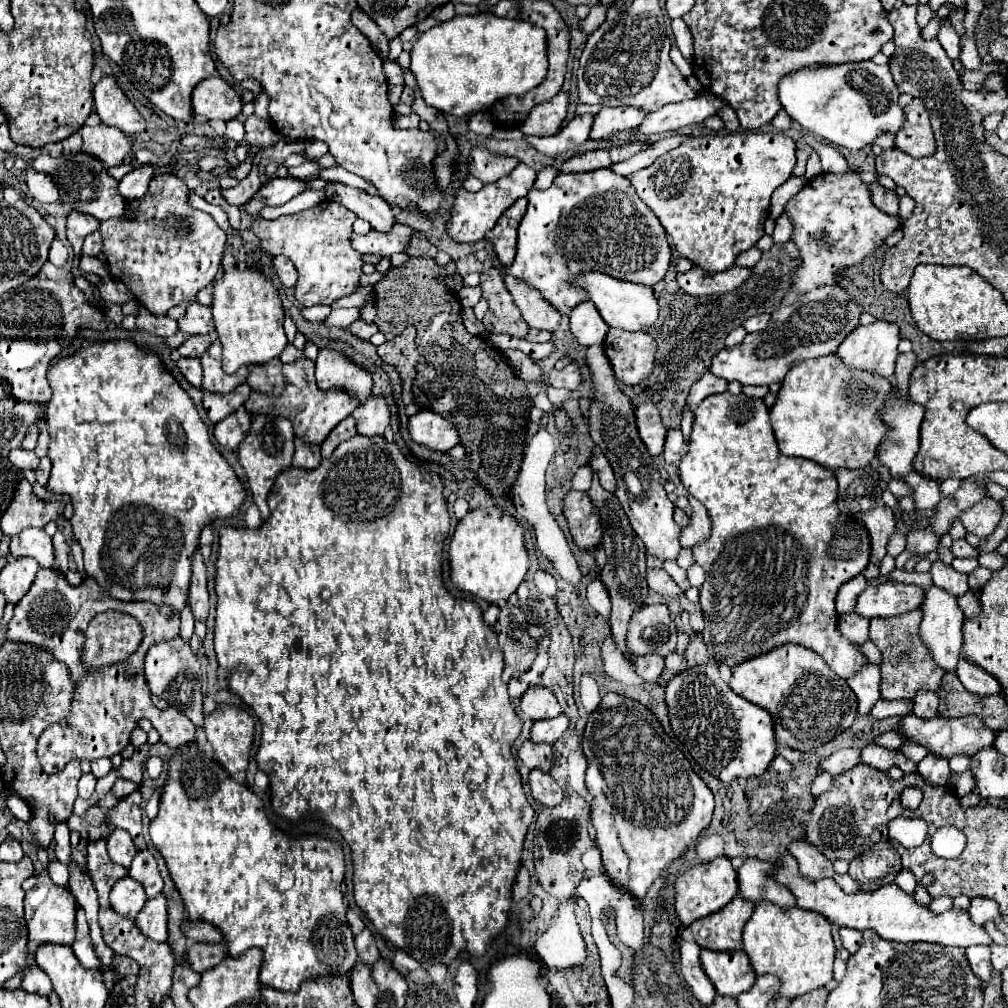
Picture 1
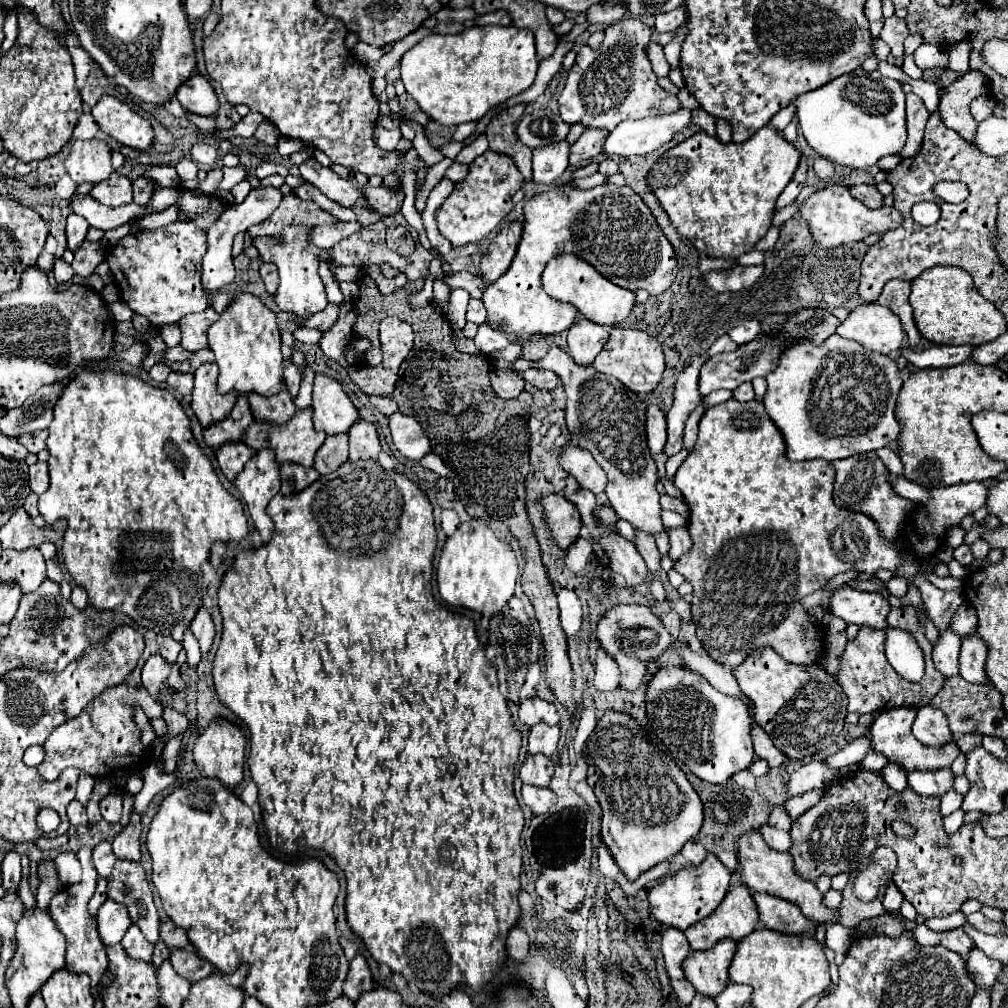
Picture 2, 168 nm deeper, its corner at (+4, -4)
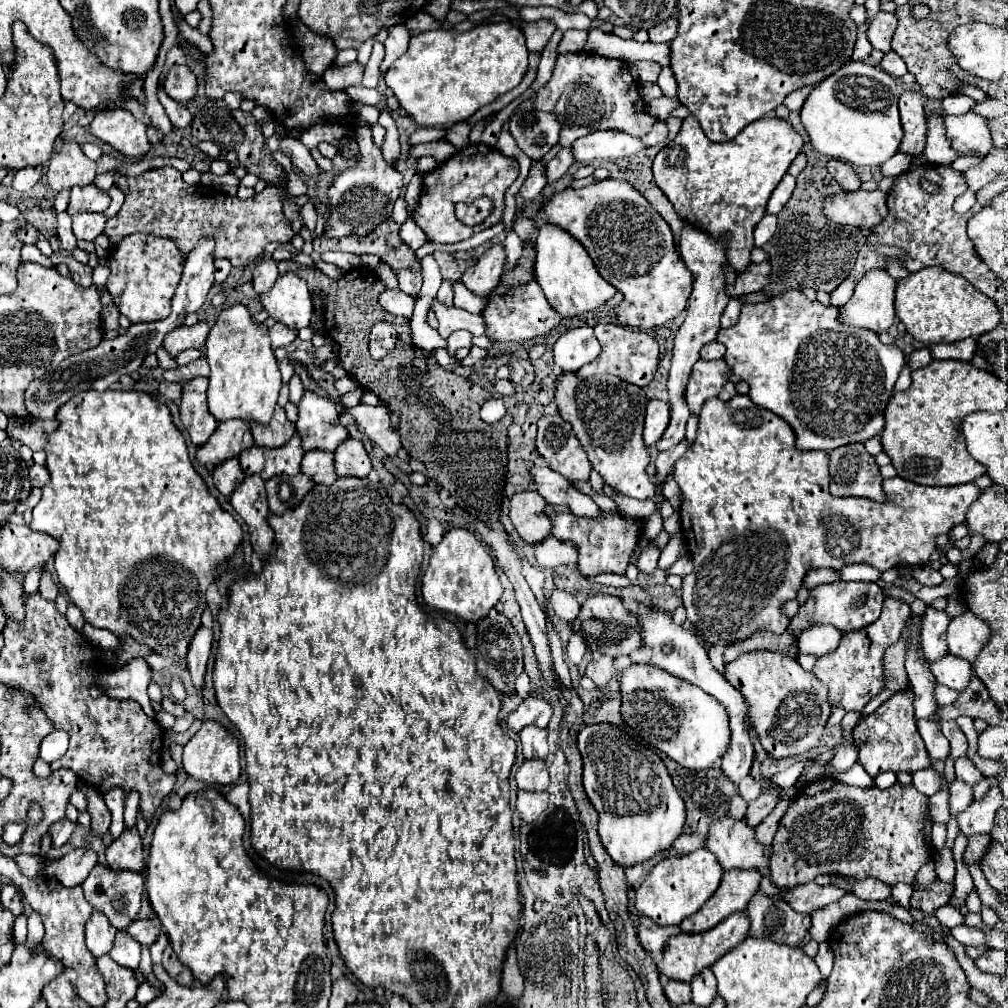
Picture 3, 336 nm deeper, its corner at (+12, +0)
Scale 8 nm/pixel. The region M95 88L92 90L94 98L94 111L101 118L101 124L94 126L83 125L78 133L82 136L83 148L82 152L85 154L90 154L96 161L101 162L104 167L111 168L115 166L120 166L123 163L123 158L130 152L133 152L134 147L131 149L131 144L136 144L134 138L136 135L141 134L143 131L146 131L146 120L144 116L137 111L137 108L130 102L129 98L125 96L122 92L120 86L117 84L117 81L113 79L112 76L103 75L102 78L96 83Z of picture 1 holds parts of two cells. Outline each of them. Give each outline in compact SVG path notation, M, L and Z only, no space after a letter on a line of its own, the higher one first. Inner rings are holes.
M103 75L94 87L94 111L103 124L118 128L132 138L146 131L144 116L125 96L112 76Z
M103 123L93 128L83 125L78 133L83 138L82 152L90 154L107 169L120 166L125 155L133 152L134 147L131 149L131 144L136 144L134 138Z

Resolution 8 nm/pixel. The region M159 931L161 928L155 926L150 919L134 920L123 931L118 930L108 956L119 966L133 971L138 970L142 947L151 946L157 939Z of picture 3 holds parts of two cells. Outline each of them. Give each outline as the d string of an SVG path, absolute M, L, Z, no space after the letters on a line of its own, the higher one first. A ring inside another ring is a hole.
M150 919L144 920L134 920L130 925L127 925L126 929L123 932L135 938L136 942L143 946L151 946L155 939L157 939L159 931L161 931L160 927L155 926L155 924Z
M118 930L108 956L119 966L135 971L138 970L140 964L142 947L139 942L135 941L135 938L122 930Z

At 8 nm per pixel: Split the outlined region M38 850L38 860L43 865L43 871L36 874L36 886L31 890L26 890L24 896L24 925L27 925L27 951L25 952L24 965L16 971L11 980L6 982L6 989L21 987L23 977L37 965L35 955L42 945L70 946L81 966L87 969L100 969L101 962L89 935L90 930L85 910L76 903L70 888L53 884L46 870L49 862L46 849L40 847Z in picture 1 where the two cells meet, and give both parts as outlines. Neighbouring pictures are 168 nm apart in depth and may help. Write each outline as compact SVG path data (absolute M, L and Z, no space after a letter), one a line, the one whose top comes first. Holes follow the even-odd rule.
M40 847L38 850L38 860L43 865L43 871L36 874L36 886L31 890L26 890L24 896L24 925L27 925L27 951L25 952L24 965L16 971L11 980L6 982L6 989L21 987L23 977L37 965L35 955L42 945L71 947L76 935L75 911L77 903L75 896L71 893L70 888L53 884L46 870L49 862L46 849Z
M76 905L75 911L76 935L72 943L73 954L81 966L87 969L100 969L100 960L98 953L94 950L94 943L89 935L89 924L86 920L85 910L83 907Z

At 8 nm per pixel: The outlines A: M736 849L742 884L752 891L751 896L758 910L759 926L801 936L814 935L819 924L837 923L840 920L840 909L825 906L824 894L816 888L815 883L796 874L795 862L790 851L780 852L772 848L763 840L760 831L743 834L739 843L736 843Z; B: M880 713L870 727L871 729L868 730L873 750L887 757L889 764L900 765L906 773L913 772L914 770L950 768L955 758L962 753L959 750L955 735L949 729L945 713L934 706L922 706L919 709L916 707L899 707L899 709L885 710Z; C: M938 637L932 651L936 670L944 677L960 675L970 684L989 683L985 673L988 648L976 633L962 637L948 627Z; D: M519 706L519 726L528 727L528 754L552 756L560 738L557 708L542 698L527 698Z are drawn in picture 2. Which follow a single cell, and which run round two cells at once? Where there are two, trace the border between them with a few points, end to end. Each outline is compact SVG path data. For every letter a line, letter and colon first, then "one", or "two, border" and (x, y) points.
A: two, border (752, 892), (766, 892), (792, 901), (816, 925)
B: two, border (918, 709), (911, 725), (912, 734), (916, 738), (924, 744), (939, 746), (954, 738)
C: two, border (962, 637), (957, 661), (960, 674)
D: two, border (558, 725), (540, 722), (530, 729)

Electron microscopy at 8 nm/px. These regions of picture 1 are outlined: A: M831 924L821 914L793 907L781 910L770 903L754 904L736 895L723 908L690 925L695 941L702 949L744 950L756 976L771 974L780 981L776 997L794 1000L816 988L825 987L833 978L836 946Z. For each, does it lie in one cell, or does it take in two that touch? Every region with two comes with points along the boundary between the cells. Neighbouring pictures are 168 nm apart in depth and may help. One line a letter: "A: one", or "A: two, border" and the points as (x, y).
A: two, border (756, 904), (742, 929), (742, 948)

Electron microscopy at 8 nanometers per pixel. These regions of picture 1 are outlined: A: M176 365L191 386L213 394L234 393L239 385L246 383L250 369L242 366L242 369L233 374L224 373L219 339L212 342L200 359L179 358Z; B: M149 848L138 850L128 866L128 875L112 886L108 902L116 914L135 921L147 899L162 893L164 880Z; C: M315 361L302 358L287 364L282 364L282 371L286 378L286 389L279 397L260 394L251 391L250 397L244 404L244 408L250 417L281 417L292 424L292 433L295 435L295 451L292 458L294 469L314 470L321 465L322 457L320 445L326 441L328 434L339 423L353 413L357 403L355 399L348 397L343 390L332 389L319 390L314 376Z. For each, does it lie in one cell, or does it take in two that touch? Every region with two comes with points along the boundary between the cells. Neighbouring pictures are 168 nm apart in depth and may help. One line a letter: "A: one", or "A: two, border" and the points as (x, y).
A: two, border (200, 359), (201, 373), (200, 387)
B: two, border (127, 877), (137, 881), (142, 886), (147, 898)
C: two, border (295, 437), (297, 436), (306, 444), (319, 445)

